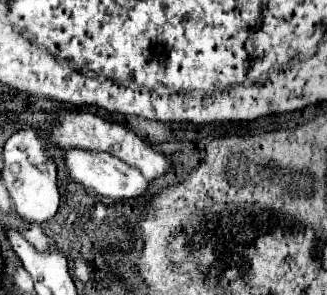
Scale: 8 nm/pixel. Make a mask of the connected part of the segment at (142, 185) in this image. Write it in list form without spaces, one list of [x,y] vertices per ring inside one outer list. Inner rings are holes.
[[[71,147],[71,149],[63,151],[63,163],[65,163],[71,179],[75,179],[77,183],[95,187],[95,191],[99,195],[109,197],[113,201],[135,199],[135,197],[143,197],[149,193],[147,191],[147,179],[135,167],[129,167],[127,163],[119,161],[117,157],[113,157],[105,151],[85,151],[85,149]]]

